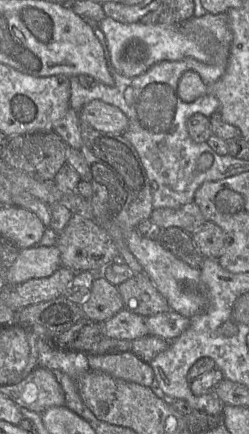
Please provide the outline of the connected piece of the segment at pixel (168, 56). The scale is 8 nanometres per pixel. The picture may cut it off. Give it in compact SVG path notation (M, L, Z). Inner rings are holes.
M106 16L98 23L98 28L105 35L109 66L113 72L124 77L139 76L162 61L194 58L203 63L210 62L210 53L205 46L182 32L180 25L146 25L141 22L125 24Z

